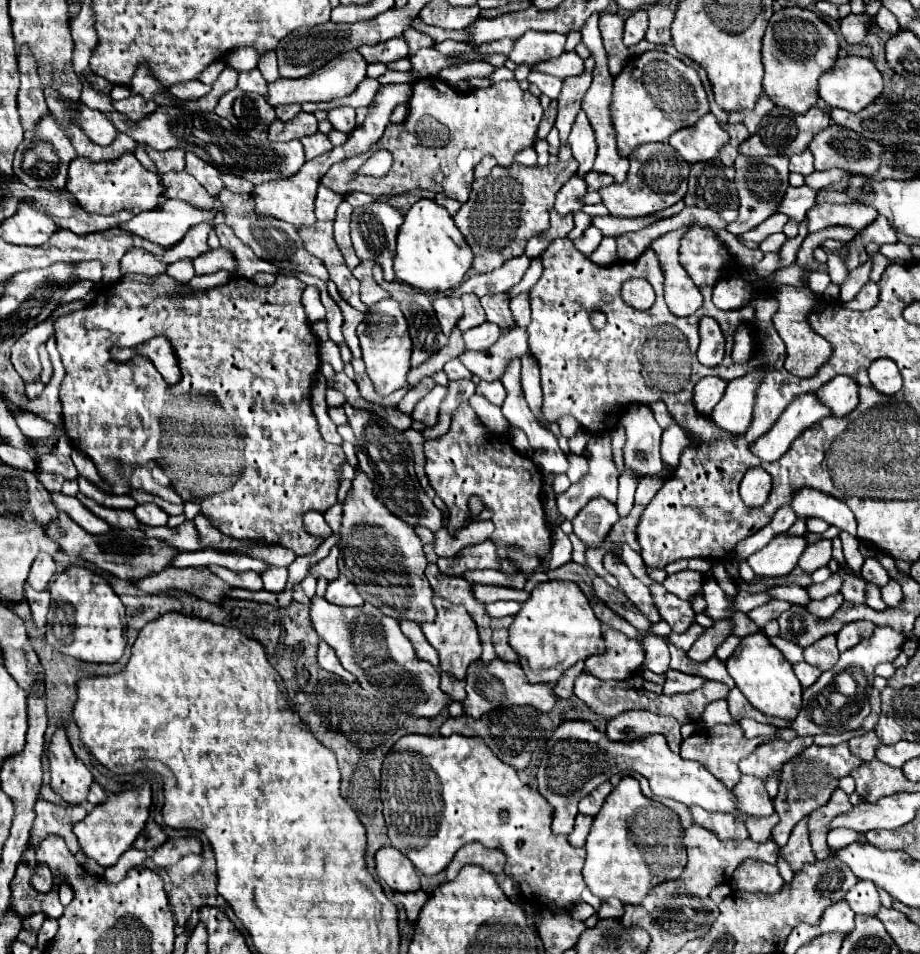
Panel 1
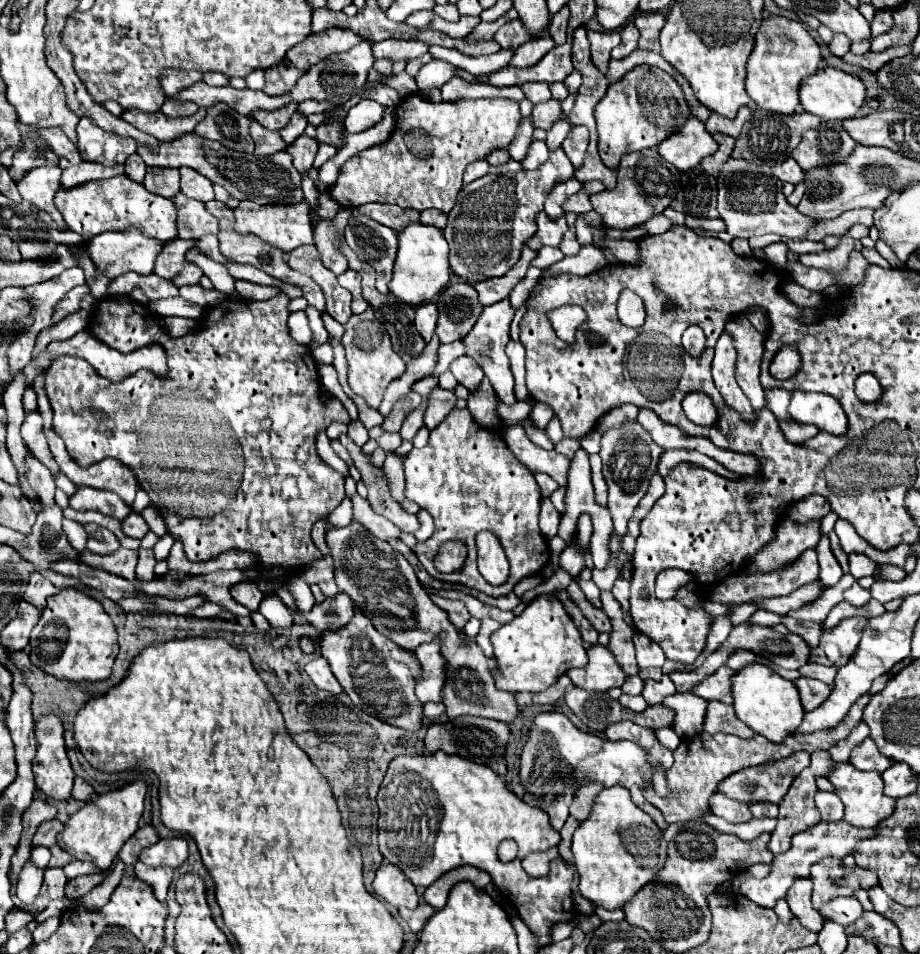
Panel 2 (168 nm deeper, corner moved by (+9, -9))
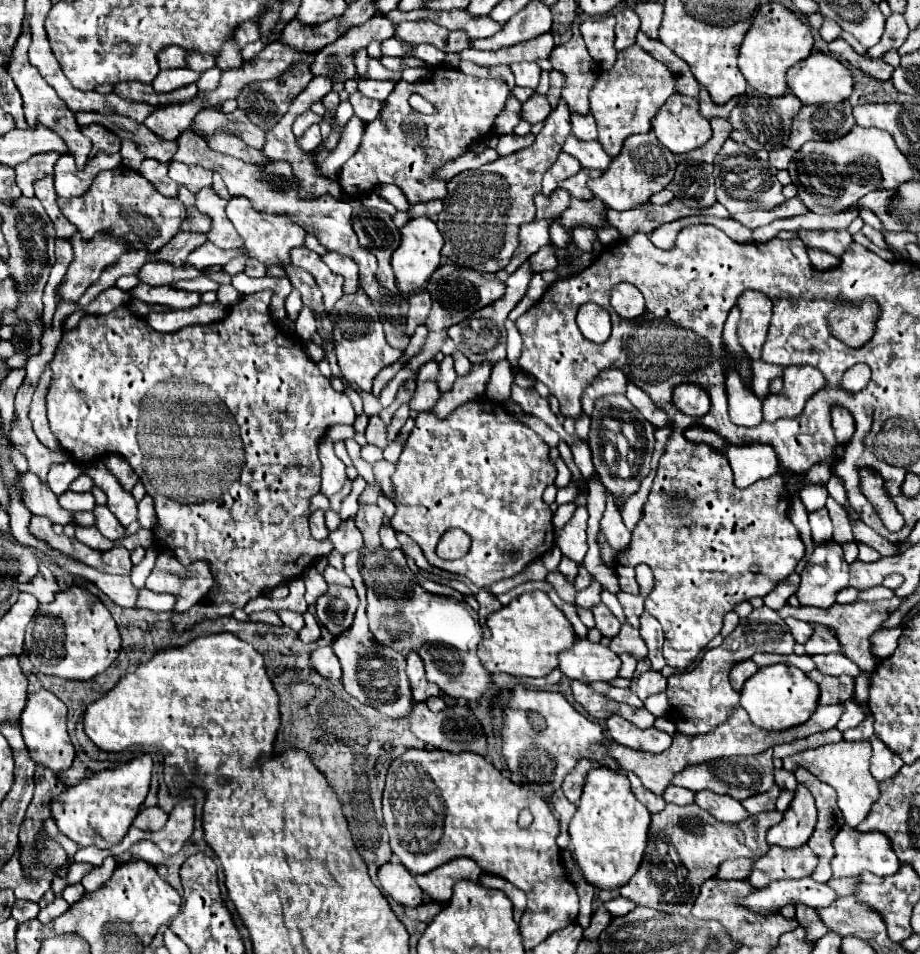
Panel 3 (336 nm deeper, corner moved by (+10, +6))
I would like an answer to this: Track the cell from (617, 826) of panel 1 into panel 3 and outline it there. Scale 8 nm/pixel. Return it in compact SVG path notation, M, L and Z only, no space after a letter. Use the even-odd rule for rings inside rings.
M605 765L589 771L577 813L569 823L571 845L583 877L597 889L617 889L625 885L641 863L647 847L649 821L651 813L635 799L625 773L613 771Z

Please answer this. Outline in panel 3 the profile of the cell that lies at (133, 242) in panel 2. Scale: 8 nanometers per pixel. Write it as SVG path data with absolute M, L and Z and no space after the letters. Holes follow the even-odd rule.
M75 233L71 237L71 245L73 245L73 261L69 263L67 273L59 285L59 297L65 301L77 303L79 297L85 293L85 289L99 279L103 269L109 263L115 263L119 259L119 255L125 253L127 249L125 249L125 245L121 245L121 241L113 241L113 237L95 237L93 241L83 241L79 233Z

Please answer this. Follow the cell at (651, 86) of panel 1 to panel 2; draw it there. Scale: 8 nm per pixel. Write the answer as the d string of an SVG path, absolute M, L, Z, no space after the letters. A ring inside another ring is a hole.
M636 66L618 82L608 86L608 92L598 102L594 116L598 124L600 158L608 168L616 170L624 154L654 148L670 134L678 132L678 128L682 128L682 124L686 124L686 120L690 118L690 108L686 104L682 88L670 74L654 66Z

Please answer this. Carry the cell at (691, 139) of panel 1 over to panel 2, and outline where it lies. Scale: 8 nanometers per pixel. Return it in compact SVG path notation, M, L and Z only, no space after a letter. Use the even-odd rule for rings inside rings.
M690 116L690 120L672 136L668 136L660 146L660 156L668 160L678 170L692 170L696 168L704 156L710 156L718 150L716 140L706 132L704 124Z

